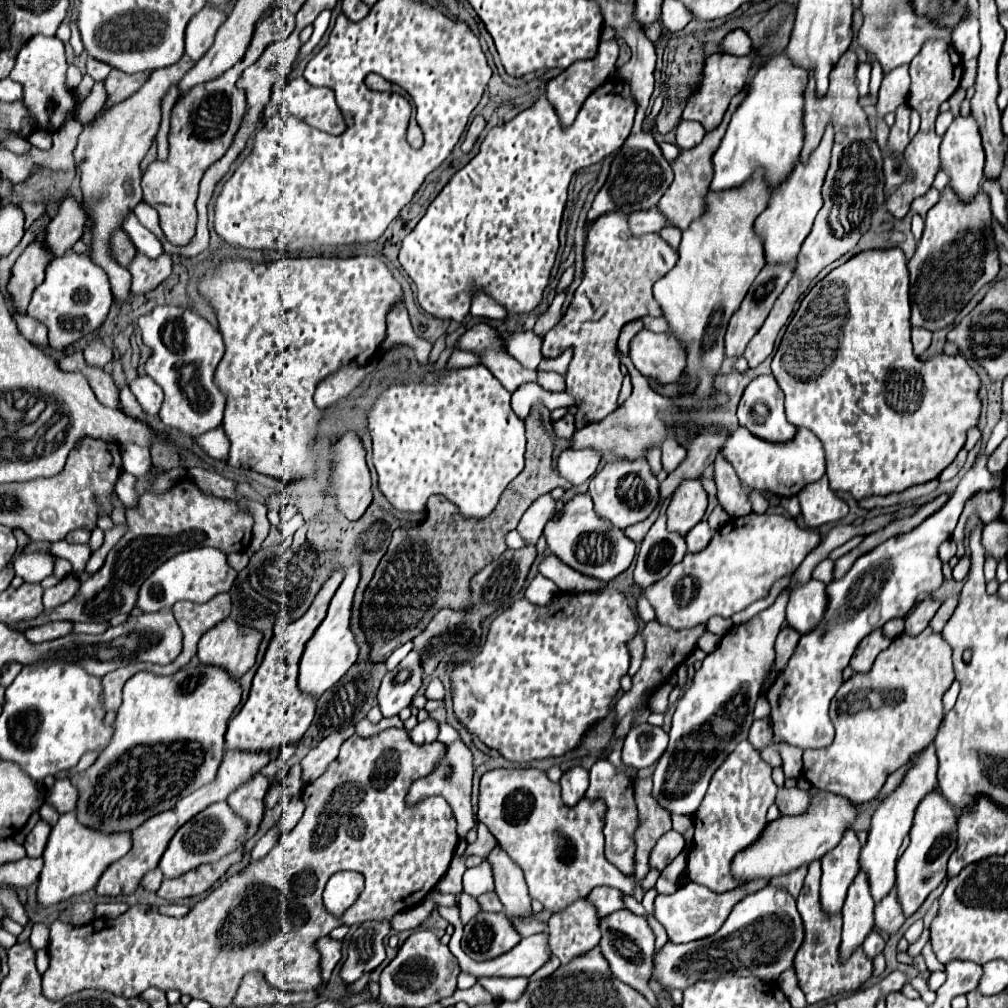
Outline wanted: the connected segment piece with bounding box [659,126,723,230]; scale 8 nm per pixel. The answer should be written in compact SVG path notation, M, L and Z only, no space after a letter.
M717 126L713 132L707 132L707 136L703 138L701 144L697 144L691 150L685 150L679 154L679 158L675 162L671 162L673 170L675 170L675 180L669 186L669 190L663 194L663 198L659 200L659 210L665 214L665 218L677 226L679 230L685 230L695 218L699 218L703 214L705 208L705 196L713 178L713 164L711 164L711 156L717 150L719 142L723 138L723 126Z

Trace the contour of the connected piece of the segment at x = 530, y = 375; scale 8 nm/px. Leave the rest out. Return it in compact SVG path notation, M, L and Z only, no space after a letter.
M479 323L467 330L459 340L461 350L477 352L483 356L483 364L499 378L499 382L509 390L515 392L519 386L527 382L537 382L537 370L523 368L515 358L511 358L503 350L503 340L485 323Z

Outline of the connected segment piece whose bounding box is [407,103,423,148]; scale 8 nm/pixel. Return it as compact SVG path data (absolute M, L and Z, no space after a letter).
M412 103L412 113L409 121L409 130L407 130L407 140L409 140L409 144L411 144L413 148L421 148L421 146L423 146L423 132L421 132L421 128L419 128L419 124L417 124L415 116L416 108Z

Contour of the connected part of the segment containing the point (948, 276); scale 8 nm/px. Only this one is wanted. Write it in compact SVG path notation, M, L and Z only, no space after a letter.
M947 186L941 192L939 202L925 216L925 230L917 244L915 256L907 264L911 274L911 326L927 328L931 332L949 326L957 312L999 272L997 244L993 242L993 214L989 206L989 196L979 190L971 202L961 202L953 194L953 188Z

